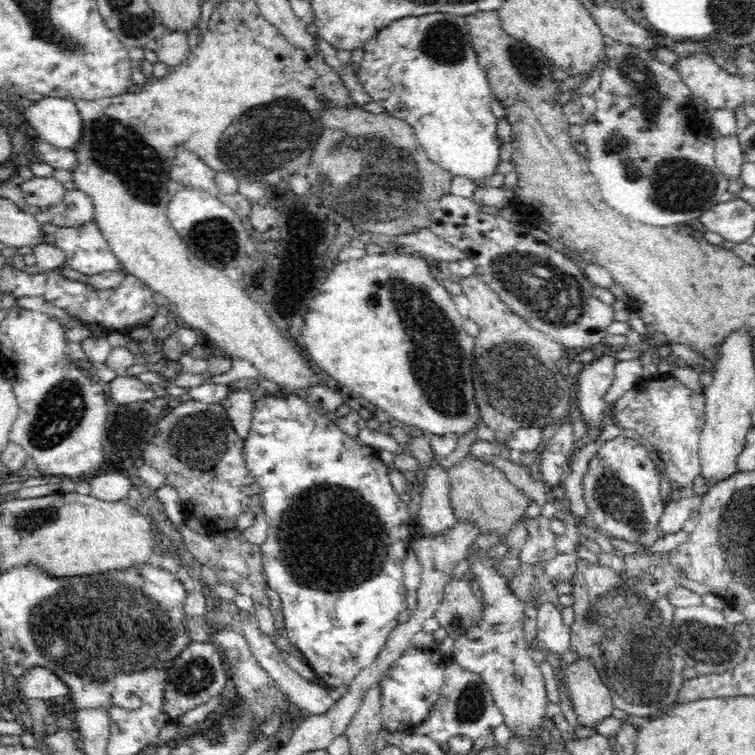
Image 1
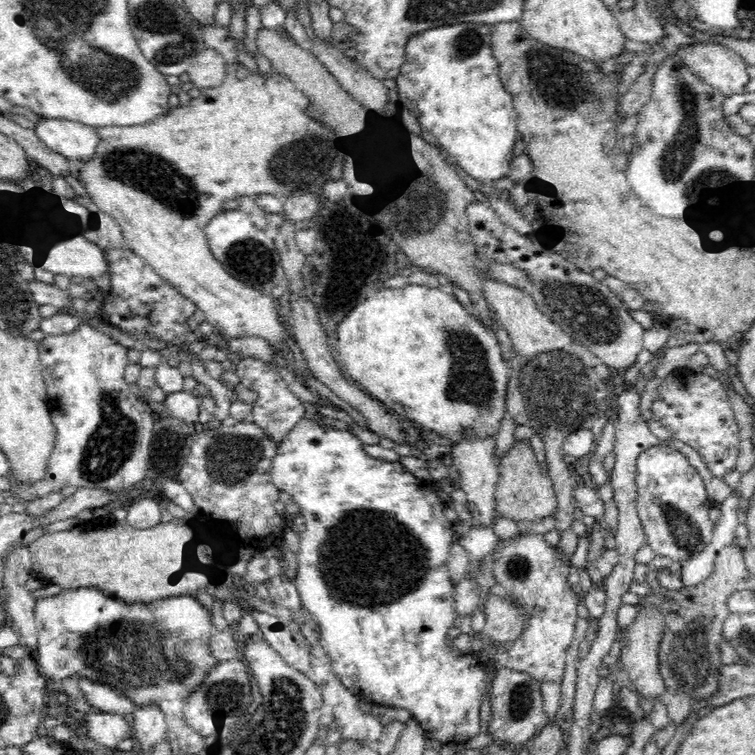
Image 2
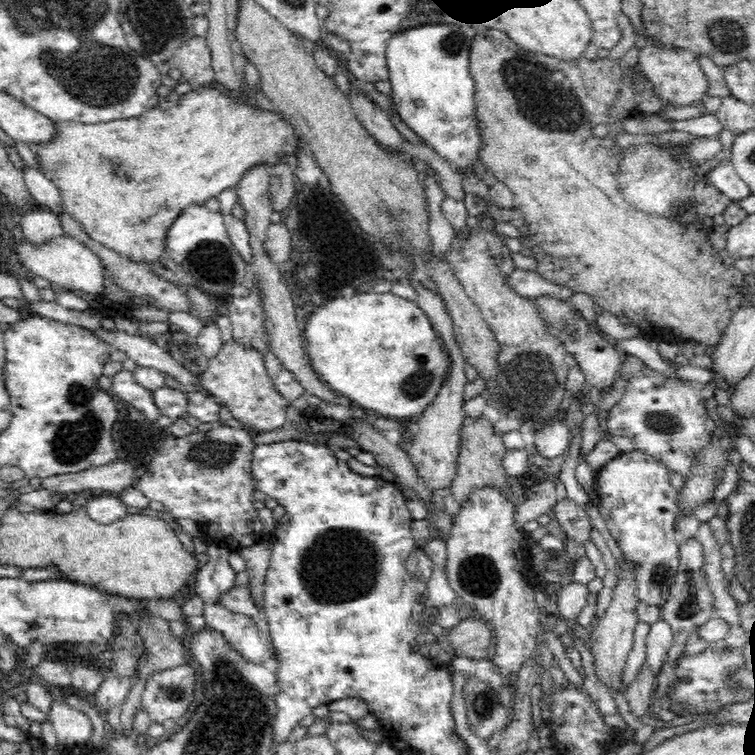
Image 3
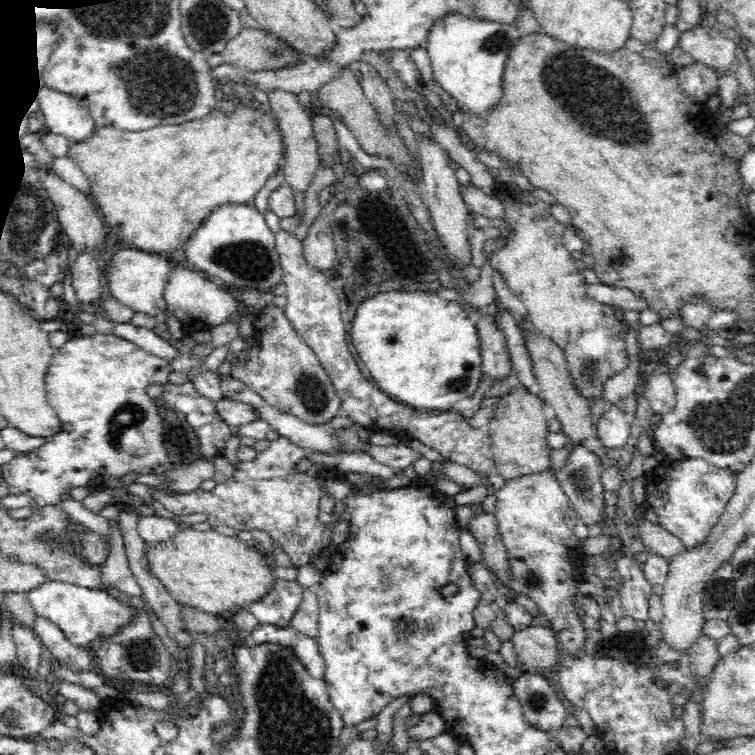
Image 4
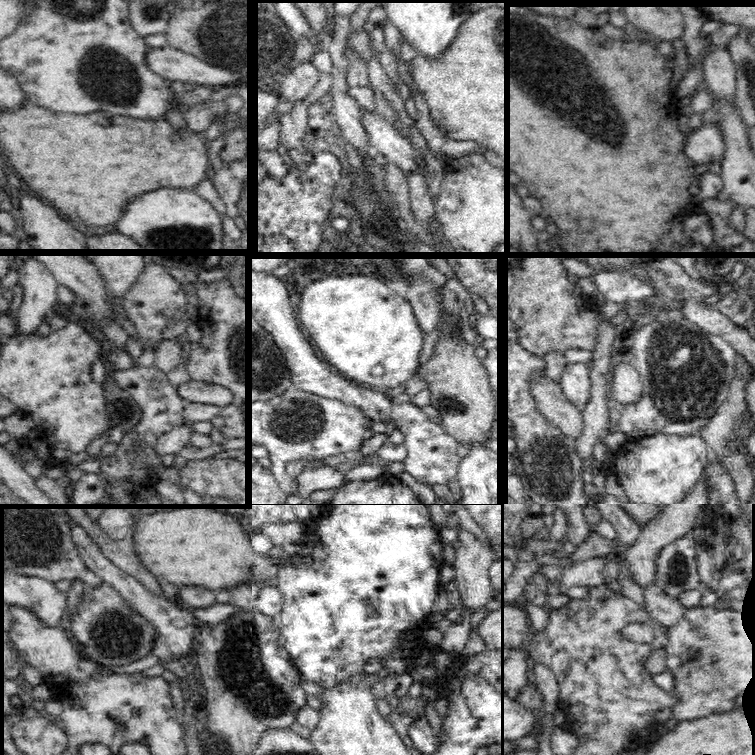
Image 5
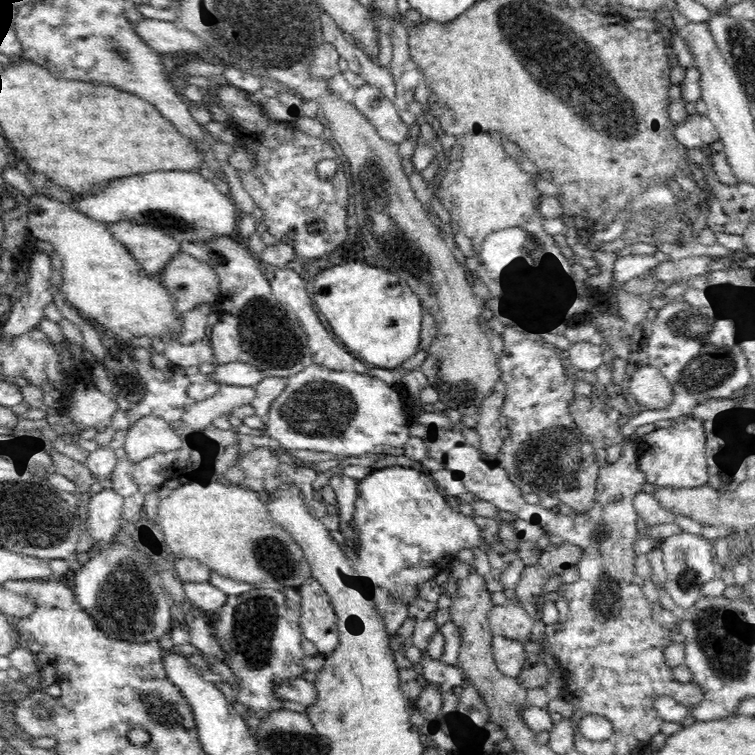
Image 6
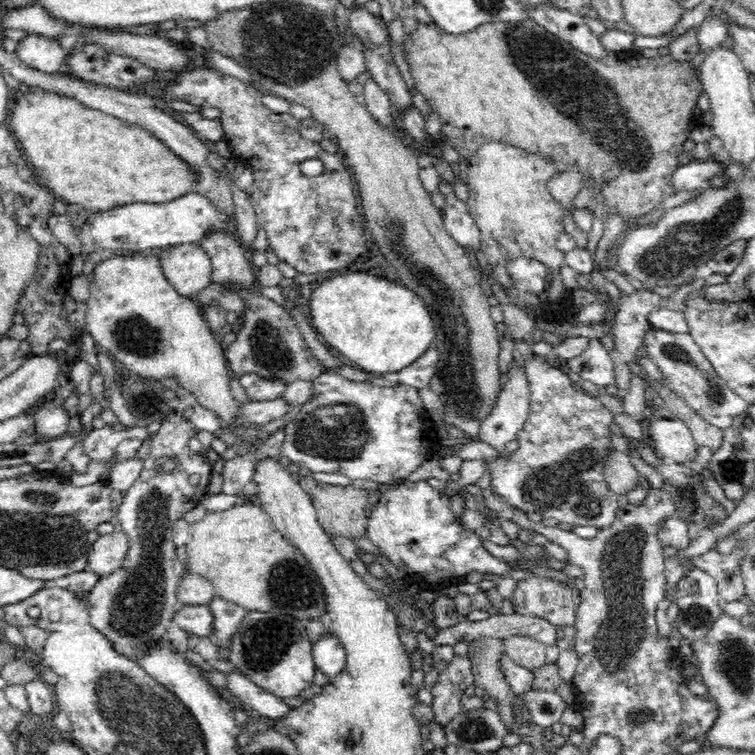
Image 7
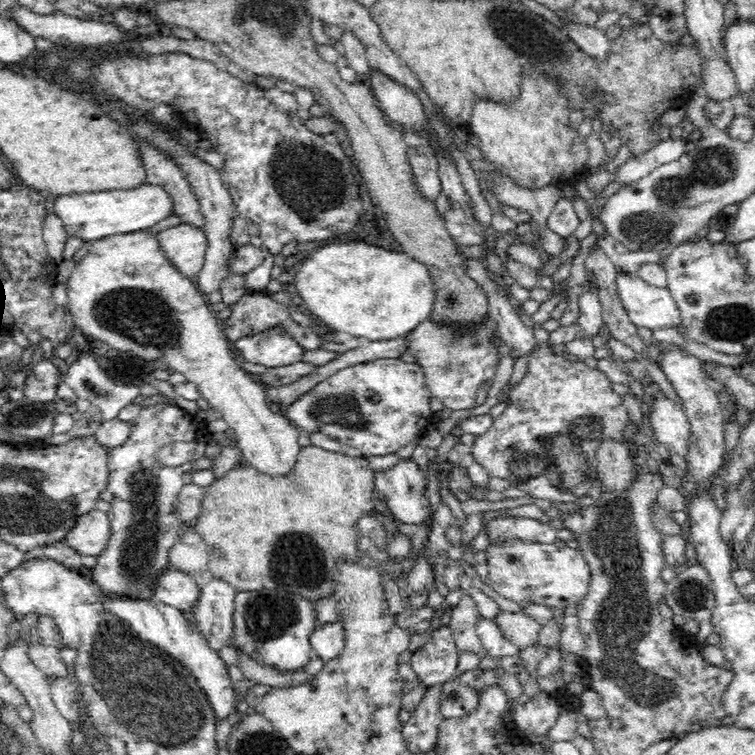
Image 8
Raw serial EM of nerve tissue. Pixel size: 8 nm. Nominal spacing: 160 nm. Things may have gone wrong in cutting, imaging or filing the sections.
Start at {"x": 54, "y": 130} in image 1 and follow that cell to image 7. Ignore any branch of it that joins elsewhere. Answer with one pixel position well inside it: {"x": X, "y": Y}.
{"x": 45, "y": 54}

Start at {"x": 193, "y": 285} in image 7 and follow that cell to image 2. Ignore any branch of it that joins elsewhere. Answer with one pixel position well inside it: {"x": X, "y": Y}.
{"x": 69, "y": 256}

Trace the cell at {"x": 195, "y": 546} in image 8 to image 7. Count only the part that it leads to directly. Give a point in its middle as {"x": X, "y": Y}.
{"x": 193, "y": 589}

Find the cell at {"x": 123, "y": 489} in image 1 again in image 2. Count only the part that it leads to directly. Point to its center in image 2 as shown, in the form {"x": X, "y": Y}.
{"x": 143, "y": 513}

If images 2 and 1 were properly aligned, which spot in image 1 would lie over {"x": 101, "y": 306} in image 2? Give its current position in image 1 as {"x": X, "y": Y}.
{"x": 61, "y": 282}

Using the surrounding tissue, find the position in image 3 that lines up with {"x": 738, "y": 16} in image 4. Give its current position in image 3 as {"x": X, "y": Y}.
{"x": 689, "y": 16}

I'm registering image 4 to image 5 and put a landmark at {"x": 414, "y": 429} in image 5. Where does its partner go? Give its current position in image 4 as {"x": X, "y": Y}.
{"x": 456, "y": 442}

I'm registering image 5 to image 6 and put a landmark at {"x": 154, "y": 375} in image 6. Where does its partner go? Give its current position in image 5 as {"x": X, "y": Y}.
{"x": 142, "y": 391}

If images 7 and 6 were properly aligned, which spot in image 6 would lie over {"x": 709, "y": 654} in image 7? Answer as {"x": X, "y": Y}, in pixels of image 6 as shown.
{"x": 705, "y": 629}

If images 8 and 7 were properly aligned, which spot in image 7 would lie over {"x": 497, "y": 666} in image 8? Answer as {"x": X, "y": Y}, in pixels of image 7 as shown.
{"x": 508, "y": 694}

